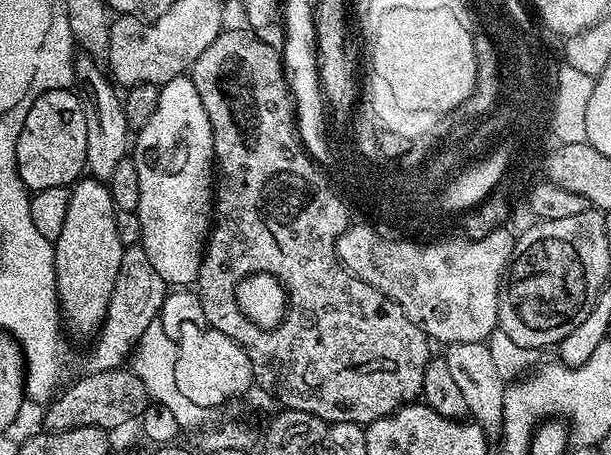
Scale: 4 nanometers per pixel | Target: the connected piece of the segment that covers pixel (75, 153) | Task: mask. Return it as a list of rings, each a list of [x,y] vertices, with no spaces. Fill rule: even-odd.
[[[71,88],[45,92],[33,100],[33,108],[29,108],[29,116],[25,116],[23,131],[17,140],[17,166],[19,179],[28,191],[70,187],[84,173],[87,111],[82,97],[75,92]]]

